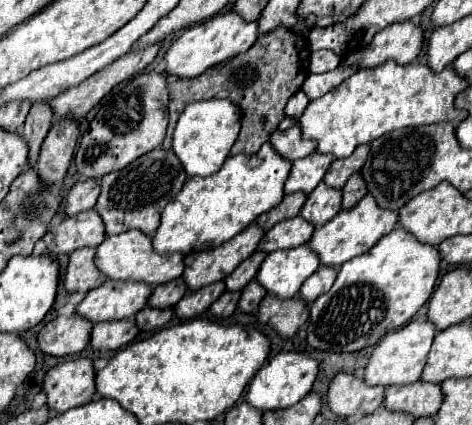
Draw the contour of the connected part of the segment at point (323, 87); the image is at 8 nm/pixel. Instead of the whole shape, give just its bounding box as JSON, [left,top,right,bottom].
[301,65,358,99]

